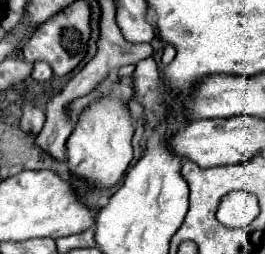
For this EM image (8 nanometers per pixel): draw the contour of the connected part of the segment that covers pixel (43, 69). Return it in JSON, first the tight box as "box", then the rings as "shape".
{"box":[32,62,52,82],"shape":[[[36,62],[34,64],[34,72],[32,72],[32,78],[36,80],[36,82],[48,82],[48,80],[52,80],[52,68],[46,64],[46,62]]]}

